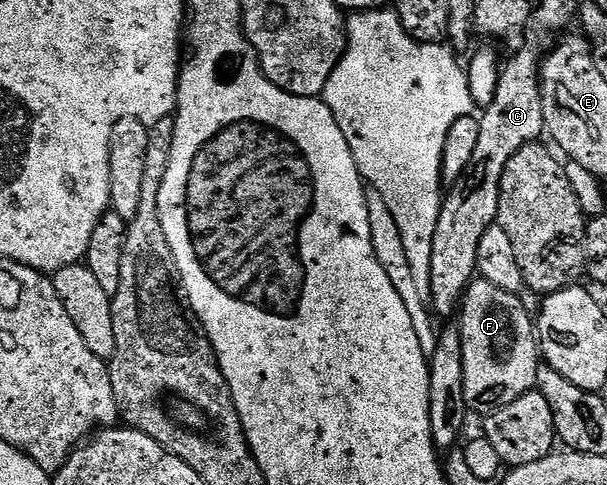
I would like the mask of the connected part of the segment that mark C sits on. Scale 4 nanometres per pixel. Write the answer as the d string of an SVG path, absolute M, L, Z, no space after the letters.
M523 45L501 67L495 99L480 114L480 140L476 143L476 152L472 154L461 180L449 187L442 204L436 236L432 236L432 284L428 299L439 319L450 318L453 314L455 317L459 313L466 289L476 277L476 252L480 252L480 239L484 232L497 223L500 184L504 168L508 168L508 160L512 160L520 148L539 141L546 128L540 69L544 54L530 45Z

